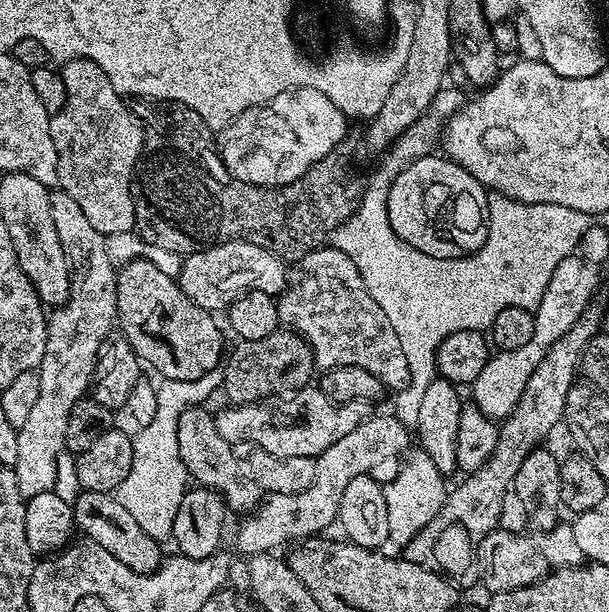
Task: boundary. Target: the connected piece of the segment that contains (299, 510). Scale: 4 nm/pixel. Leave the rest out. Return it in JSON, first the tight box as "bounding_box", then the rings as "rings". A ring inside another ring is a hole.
{"bounding_box":[237,415,411,558],"rings":[[[370,415],[351,434],[339,438],[335,446],[327,446],[320,456],[316,457],[315,478],[311,486],[302,492],[291,494],[272,493],[264,502],[257,505],[252,514],[244,517],[245,525],[237,532],[237,548],[246,552],[246,557],[252,558],[262,554],[272,553],[273,548],[280,546],[284,540],[292,536],[313,538],[324,528],[329,528],[333,523],[338,523],[341,516],[341,503],[343,490],[347,485],[360,476],[370,476],[378,484],[384,486],[400,473],[402,459],[411,448],[411,432],[405,429],[401,420],[393,416]]]}

